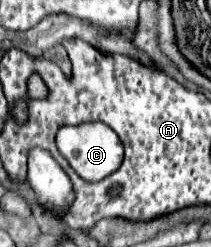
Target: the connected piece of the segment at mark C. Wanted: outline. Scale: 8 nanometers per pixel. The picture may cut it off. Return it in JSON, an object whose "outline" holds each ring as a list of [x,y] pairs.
{"outline":[[[88,122],[80,126],[62,126],[56,134],[56,146],[58,152],[68,160],[68,164],[74,168],[74,172],[86,180],[86,182],[100,182],[108,174],[116,172],[120,168],[120,162],[124,158],[124,148],[120,138],[116,138],[116,132],[104,126],[102,122]]]}

